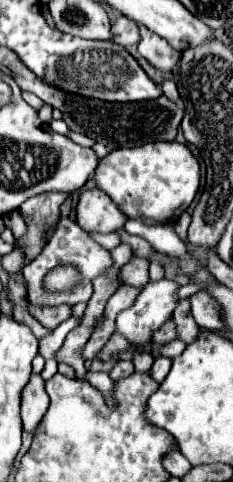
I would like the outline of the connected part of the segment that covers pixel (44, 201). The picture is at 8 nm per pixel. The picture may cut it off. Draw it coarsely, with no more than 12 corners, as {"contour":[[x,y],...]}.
{"contour":[[67,192],[29,198],[23,212],[33,218],[23,242],[31,262],[47,242]]}

